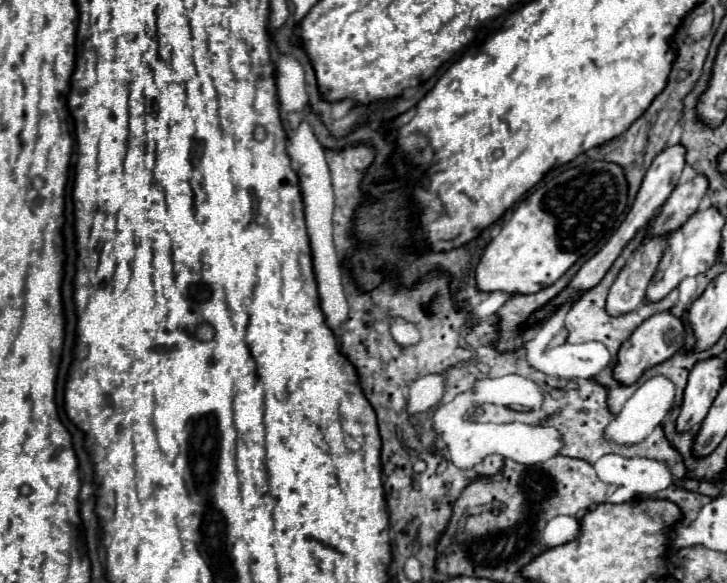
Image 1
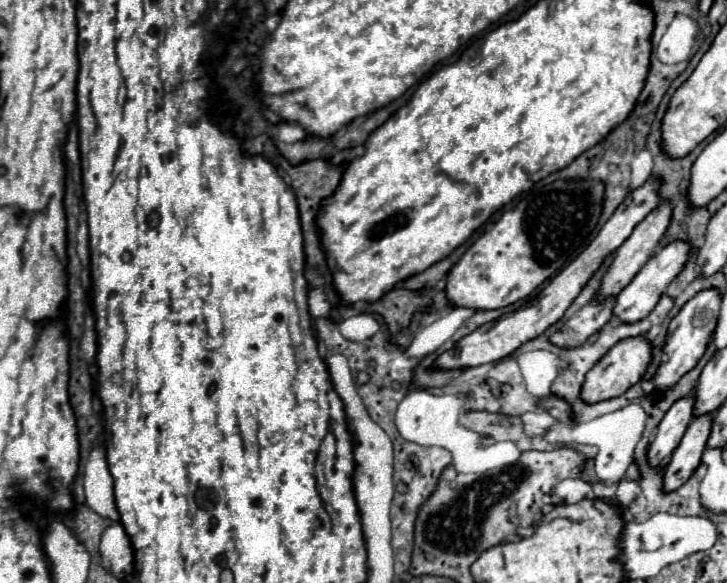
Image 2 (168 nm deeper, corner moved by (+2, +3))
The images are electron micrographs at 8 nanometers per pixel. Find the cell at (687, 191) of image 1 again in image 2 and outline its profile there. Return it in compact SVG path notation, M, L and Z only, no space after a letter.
M666 199L666 201L662 201L642 223L638 223L636 229L632 231L632 235L618 247L612 265L610 265L608 273L604 275L604 279L602 279L602 287L600 287L600 293L598 293L598 299L600 299L600 301L606 301L608 297L618 295L618 293L634 279L634 275L642 269L642 265L650 259L650 255L656 251L656 247L658 247L660 241L664 239L664 235L666 235L670 223L672 223L672 201Z

